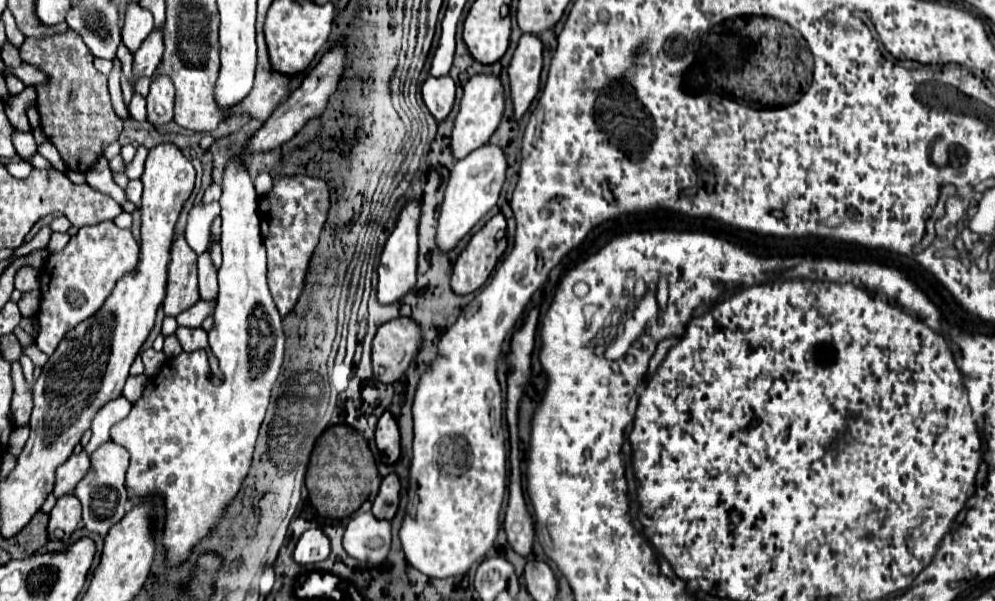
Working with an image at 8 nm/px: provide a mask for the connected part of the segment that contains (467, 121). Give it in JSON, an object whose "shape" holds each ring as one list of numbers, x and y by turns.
{"shape":[[476,73,474,77,470,77,470,81,464,85,464,95,462,95,462,103,460,103,460,111,452,129,452,153,456,159,466,157,468,153,472,153,474,149,482,147,488,143,490,135,496,131,500,119,504,113,504,87,502,81,492,73,492,75,482,75]]}

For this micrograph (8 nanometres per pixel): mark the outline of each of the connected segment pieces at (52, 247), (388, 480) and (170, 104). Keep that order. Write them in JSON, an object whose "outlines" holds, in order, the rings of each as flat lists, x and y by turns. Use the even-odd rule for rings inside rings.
{"outlines":[[[52,231,50,243,48,243,48,251,50,251,50,253,60,253,60,251,66,247,68,239,70,239,68,233,56,233,56,231]],[[390,473,384,477,380,493,372,505,372,513,378,519,392,519,396,515,400,503,400,479,396,473]],[[160,73,150,83,148,93,148,121,156,127,168,123,174,111,174,83,166,73]]]}

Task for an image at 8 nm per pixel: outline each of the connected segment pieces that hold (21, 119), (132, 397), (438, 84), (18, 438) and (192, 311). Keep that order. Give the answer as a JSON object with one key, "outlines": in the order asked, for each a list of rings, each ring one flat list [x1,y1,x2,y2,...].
{"outlines":[[[28,85,20,95,10,97,6,101,6,115,10,119,10,123,18,129,18,131,30,131,30,123,26,117,26,111,30,105,34,105,38,99,36,95,36,85]],[[146,375,128,377,128,381,126,381,126,385,124,385,124,393,122,393,122,395,124,395,130,403,134,403,134,401,142,395,142,391,144,391,146,383,148,383,148,377,146,377]],[[426,77,422,85,422,99,430,113,436,117,436,121,444,121,454,105,454,93,456,83,452,77]],[[28,425,16,427,16,429,12,431,12,435,10,435,8,451,10,451,10,453,14,453,14,455,20,455,20,451,24,449,24,445,26,445,26,441,28,441,28,433,30,433]],[[200,299,198,305,182,311,182,315,178,315,176,321,178,321,178,325,184,325,184,327,198,328,208,315,212,315,214,309,216,309,216,299,210,299,210,301]]]}

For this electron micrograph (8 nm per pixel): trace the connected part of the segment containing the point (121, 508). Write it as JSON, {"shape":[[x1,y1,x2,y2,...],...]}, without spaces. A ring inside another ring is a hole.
{"shape":[[114,441,102,443,92,453,92,467,86,477,74,489,74,495,82,503,82,523,88,531,106,537,112,525,116,525,128,507,128,493,126,493,126,469,128,469,128,453,124,447,116,445]]}

